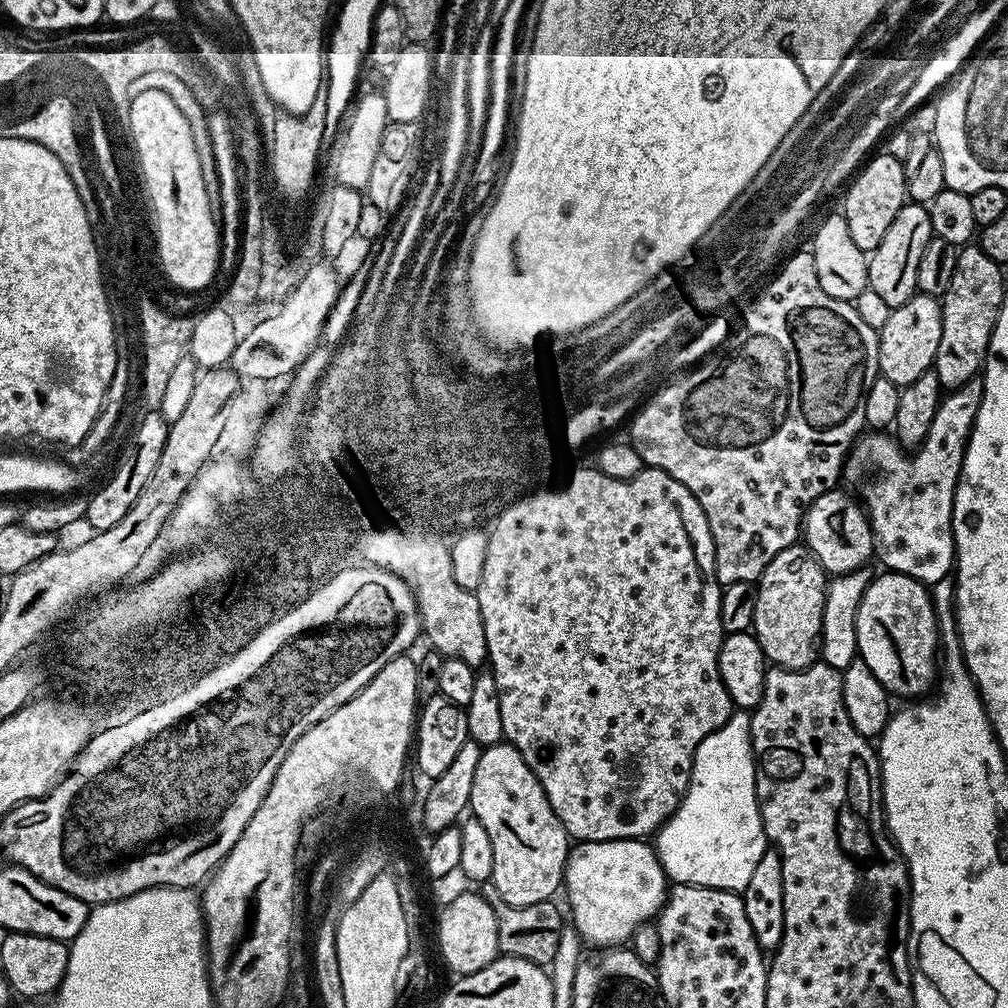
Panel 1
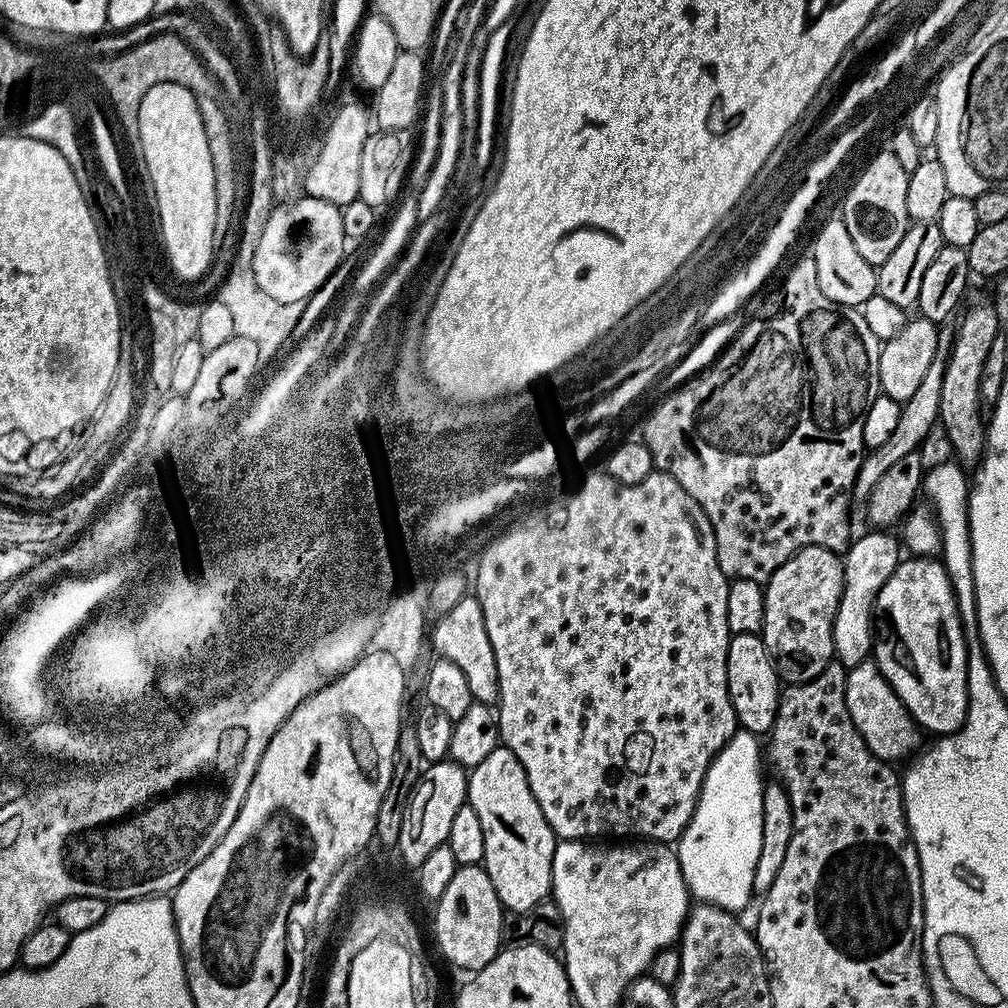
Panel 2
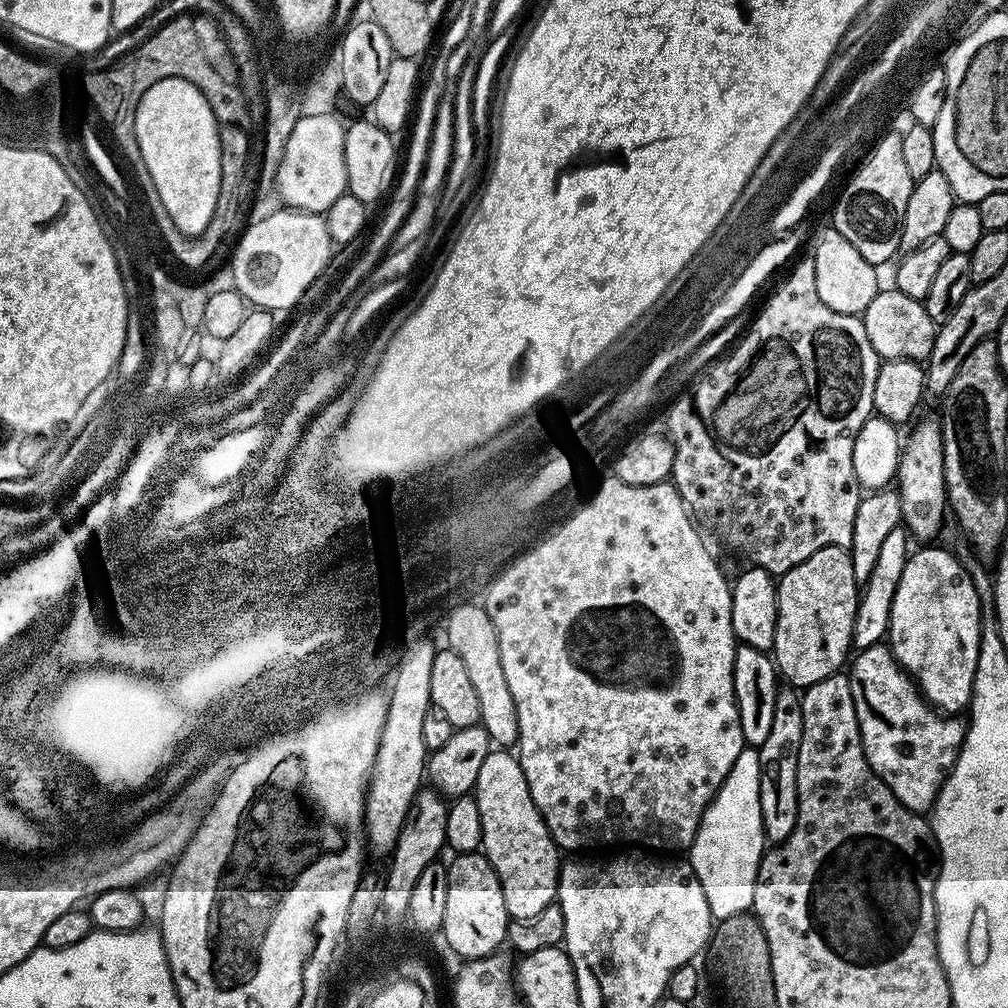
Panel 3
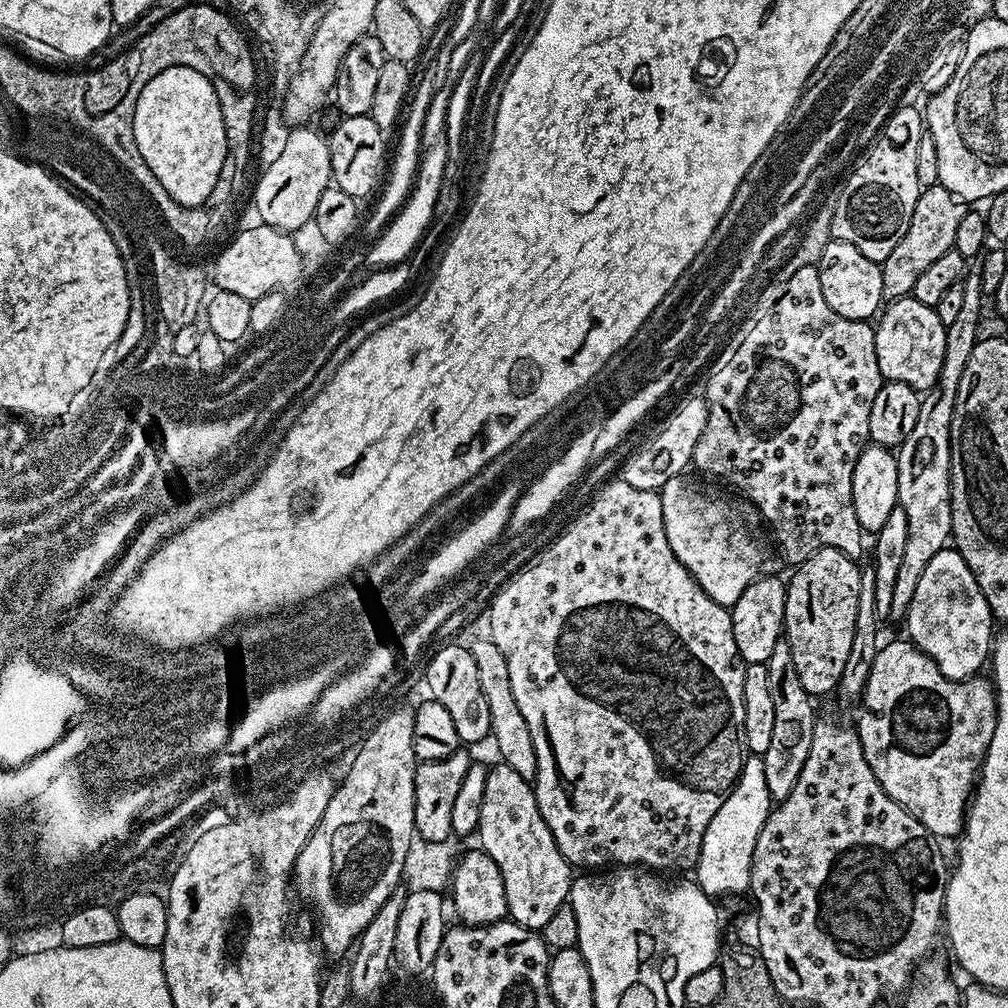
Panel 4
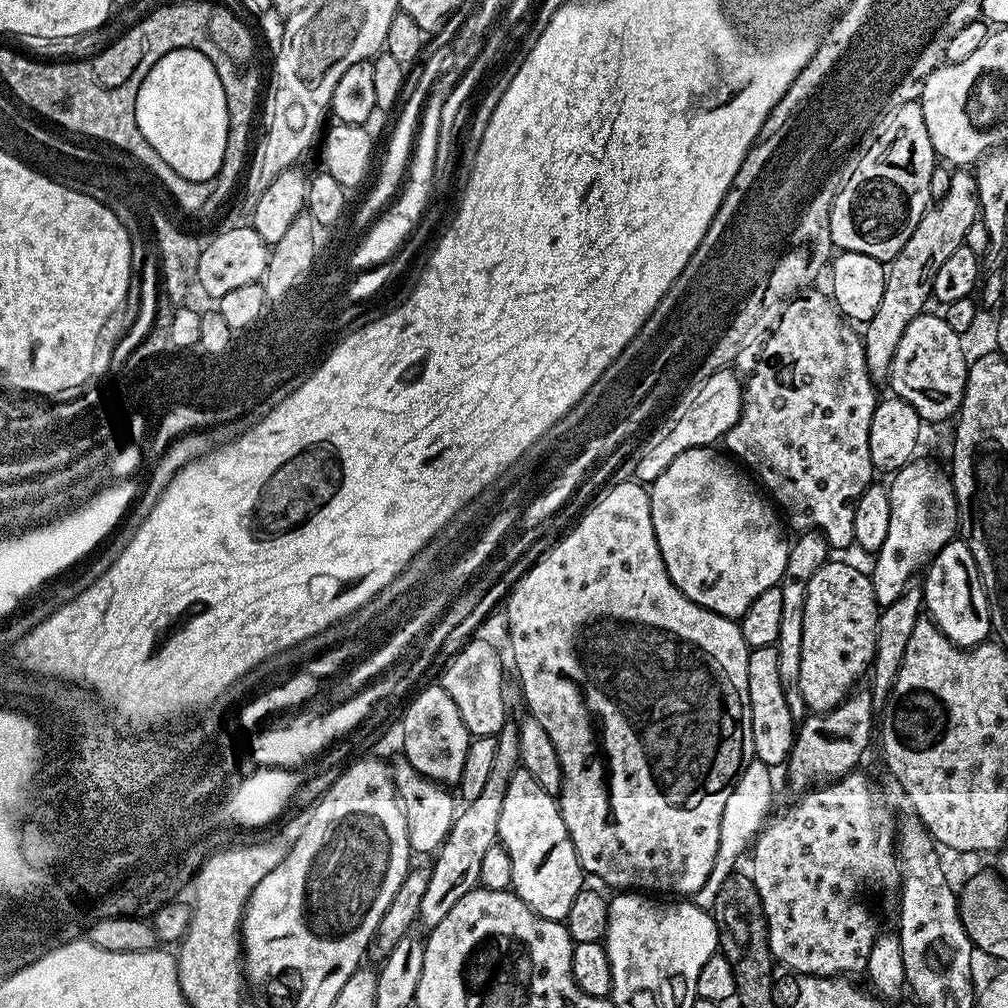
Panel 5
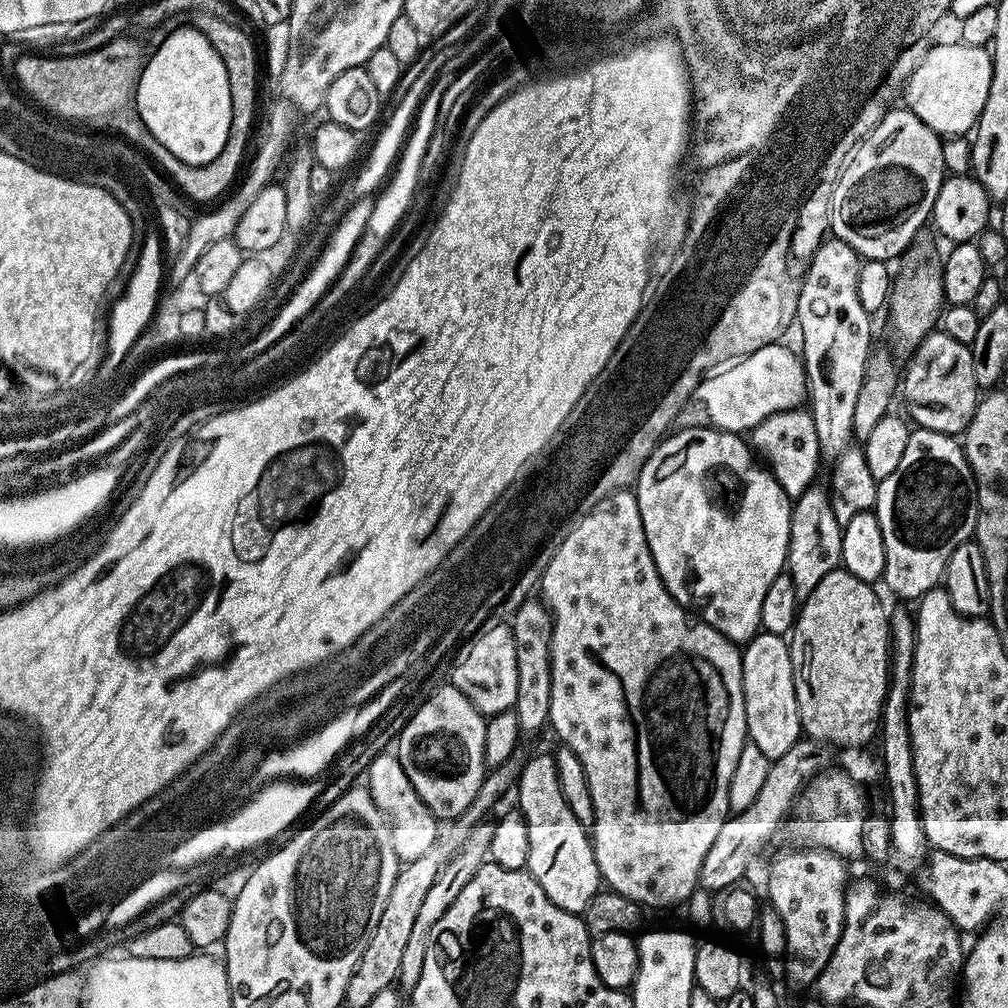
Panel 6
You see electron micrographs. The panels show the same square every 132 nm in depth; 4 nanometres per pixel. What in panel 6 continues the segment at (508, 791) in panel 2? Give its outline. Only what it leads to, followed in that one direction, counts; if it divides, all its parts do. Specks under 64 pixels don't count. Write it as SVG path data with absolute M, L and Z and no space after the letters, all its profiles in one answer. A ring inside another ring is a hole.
M529 755L519 781L515 785L515 794L520 799L518 811L523 816L524 828L528 831L530 854L528 855L526 871L536 879L538 886L542 886L542 890L546 890L546 898L550 898L550 902L554 902L554 906L558 906L567 912L583 914L590 906L592 899L595 898L596 893L601 891L602 881L598 870L598 862L594 858L589 833L578 822L578 818L574 818L570 806L566 806L566 798L562 798L562 786L558 778L555 755Z

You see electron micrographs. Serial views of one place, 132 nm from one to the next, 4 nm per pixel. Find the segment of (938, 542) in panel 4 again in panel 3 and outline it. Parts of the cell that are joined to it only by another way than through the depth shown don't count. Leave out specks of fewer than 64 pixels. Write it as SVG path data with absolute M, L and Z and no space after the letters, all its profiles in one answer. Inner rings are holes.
M924 420L902 444L900 465L895 483L902 498L902 524L920 542L932 542L944 524L946 493L944 490L944 429L941 421Z

